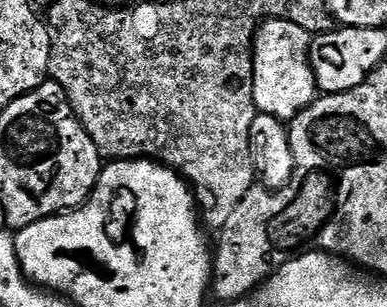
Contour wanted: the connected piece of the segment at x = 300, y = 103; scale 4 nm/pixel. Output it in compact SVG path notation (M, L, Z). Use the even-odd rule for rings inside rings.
M266 19L253 38L253 98L258 113L289 123L300 117L318 96L317 81L309 65L311 35L290 21Z

